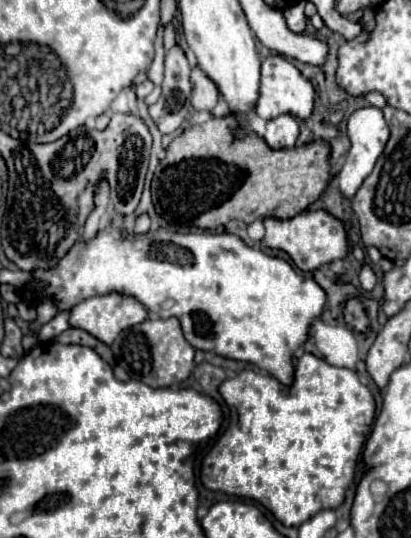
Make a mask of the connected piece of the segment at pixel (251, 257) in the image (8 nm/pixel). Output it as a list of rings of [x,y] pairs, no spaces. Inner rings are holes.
[[[109,227],[91,243],[77,241],[69,255],[59,261],[55,269],[33,271],[43,283],[41,291],[35,291],[35,301],[51,299],[57,309],[71,309],[83,299],[105,295],[109,291],[121,291],[139,299],[149,311],[159,313],[163,319],[177,317],[185,339],[201,351],[211,351],[219,357],[253,363],[265,369],[283,385],[293,383],[295,367],[293,353],[303,347],[309,337],[313,321],[321,319],[327,295],[317,281],[299,275],[285,259],[267,255],[259,249],[251,249],[237,235],[213,235],[213,233],[171,233],[165,229],[141,237],[135,241],[123,239],[121,229]]]

